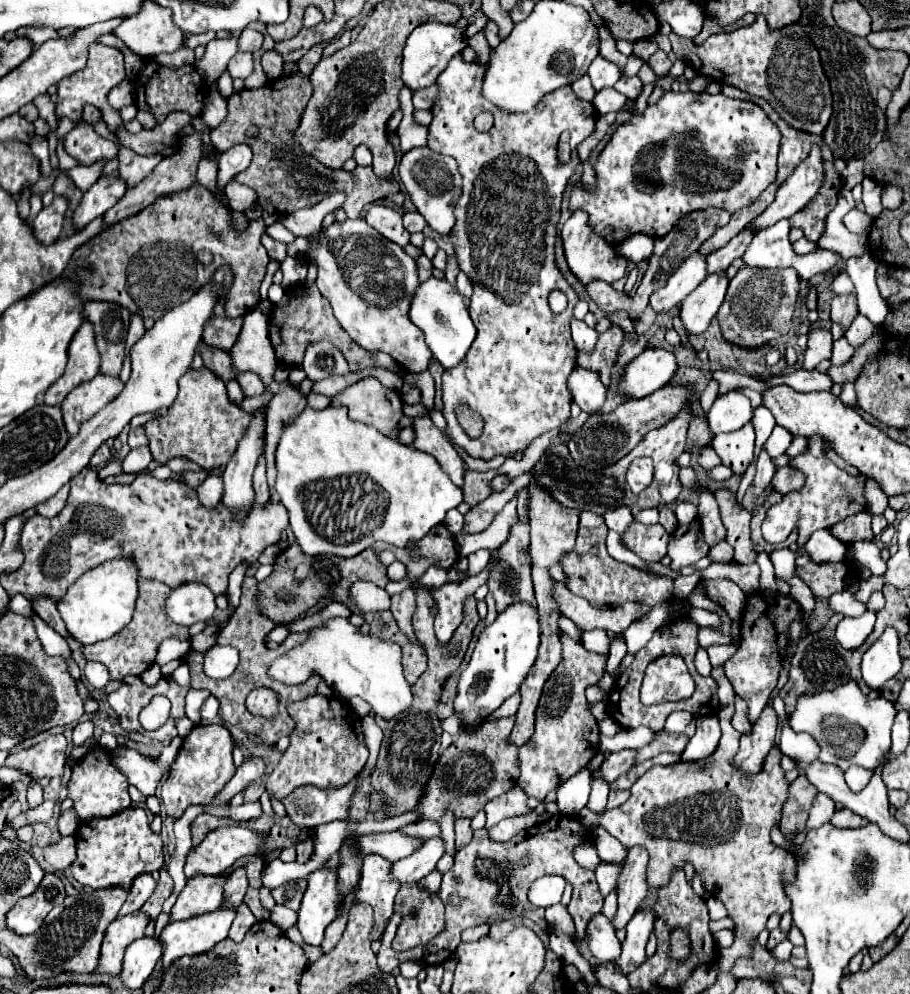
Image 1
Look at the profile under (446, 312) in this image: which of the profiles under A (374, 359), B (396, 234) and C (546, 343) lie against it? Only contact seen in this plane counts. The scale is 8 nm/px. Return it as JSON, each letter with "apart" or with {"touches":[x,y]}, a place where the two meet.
{"A":"apart","B":"apart","C":{"touches":[472,341]}}

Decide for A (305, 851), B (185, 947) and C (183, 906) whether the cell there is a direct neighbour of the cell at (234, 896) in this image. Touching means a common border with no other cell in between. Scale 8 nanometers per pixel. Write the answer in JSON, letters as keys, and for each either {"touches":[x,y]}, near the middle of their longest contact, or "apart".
{"A":"apart","B":{"touches":[228,906]},"C":{"touches":[222,890]}}

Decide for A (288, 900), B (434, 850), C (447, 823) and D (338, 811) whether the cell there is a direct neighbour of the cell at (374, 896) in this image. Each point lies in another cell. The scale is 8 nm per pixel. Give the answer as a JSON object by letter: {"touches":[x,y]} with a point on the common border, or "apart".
{"A":"apart","B":{"touches":[389,876]},"C":"apart","D":"apart"}

